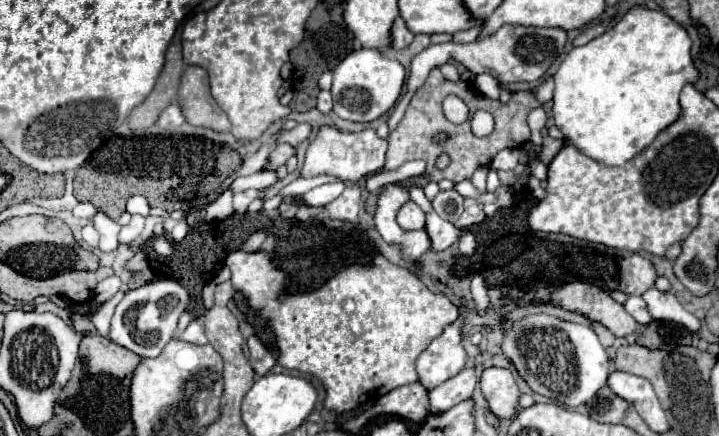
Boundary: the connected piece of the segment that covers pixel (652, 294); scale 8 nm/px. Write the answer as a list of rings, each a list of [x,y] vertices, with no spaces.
[[[648,289],[642,299],[648,303],[648,311],[654,319],[658,321],[674,321],[680,323],[684,327],[688,327],[690,331],[700,331],[700,323],[694,315],[690,315],[672,293],[662,293],[658,289]]]

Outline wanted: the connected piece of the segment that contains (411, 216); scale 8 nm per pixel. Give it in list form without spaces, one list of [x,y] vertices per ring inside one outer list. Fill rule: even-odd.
[[[406,201],[396,215],[396,221],[402,229],[424,229],[426,223],[426,215],[424,211],[414,203],[414,201]]]

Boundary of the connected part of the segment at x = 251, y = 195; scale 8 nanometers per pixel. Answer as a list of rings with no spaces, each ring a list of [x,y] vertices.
[[[248,189],[248,191],[242,191],[242,193],[234,195],[234,209],[236,209],[238,213],[244,213],[246,207],[250,205],[250,201],[256,199],[256,195],[258,195],[256,189]]]

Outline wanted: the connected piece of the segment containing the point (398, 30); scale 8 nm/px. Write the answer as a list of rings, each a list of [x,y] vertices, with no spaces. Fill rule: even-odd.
[[[396,17],[394,25],[392,25],[392,49],[402,49],[408,47],[414,39],[414,33],[406,27],[402,17]]]

